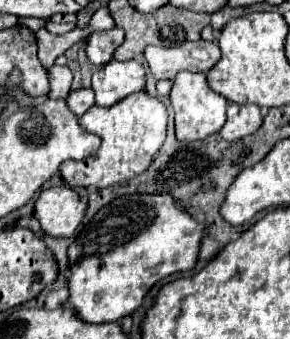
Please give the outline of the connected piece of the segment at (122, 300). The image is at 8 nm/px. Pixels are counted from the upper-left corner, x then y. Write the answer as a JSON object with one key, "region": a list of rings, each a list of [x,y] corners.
{"region":[[[126,194],[100,208],[98,214],[82,228],[72,246],[68,248],[70,260],[70,302],[84,322],[116,322],[136,312],[150,288],[162,278],[192,270],[198,262],[200,246],[206,236],[206,224],[196,222],[186,210],[178,208],[178,202],[170,194]]]}

